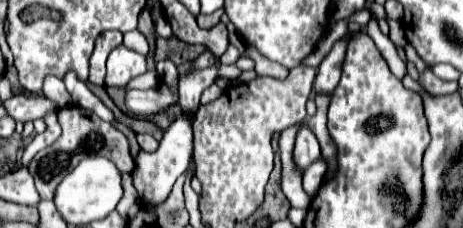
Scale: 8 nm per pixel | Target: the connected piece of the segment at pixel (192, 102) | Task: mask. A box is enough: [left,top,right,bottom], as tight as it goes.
[180,65,240,111]

